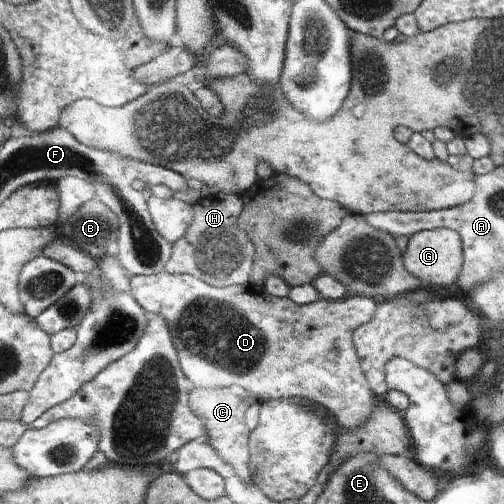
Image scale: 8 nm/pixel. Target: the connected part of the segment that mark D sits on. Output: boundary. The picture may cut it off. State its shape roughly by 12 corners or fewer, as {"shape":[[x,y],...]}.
{"shape":[[132,276],[193,386],[306,398],[344,430],[376,397],[352,335],[376,300]]}

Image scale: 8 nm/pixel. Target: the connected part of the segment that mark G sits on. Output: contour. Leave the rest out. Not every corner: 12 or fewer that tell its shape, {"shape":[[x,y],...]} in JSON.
{"shape":[[418,232],[404,268],[430,286],[448,286],[462,268],[460,236]]}

